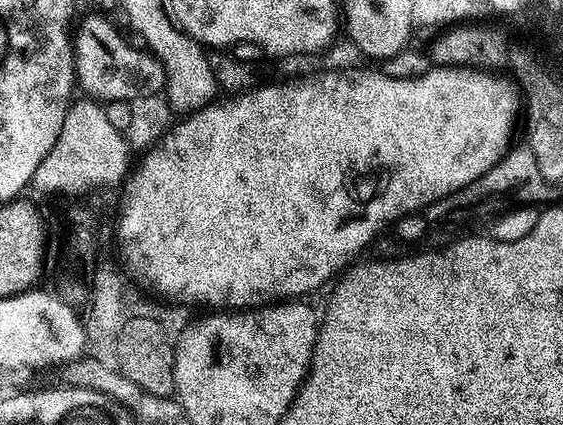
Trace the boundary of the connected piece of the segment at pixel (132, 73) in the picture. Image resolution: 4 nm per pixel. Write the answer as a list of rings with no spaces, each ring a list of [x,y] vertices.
[[[84,21],[74,33],[74,48],[76,51],[76,79],[79,88],[85,94],[88,94],[96,101],[103,103],[111,101],[117,97],[132,97],[141,93],[151,93],[153,89],[160,88],[161,72],[160,66],[156,65],[151,58],[144,57],[143,54],[133,53],[132,49],[128,49],[127,45],[122,43],[124,37],[122,33],[116,29],[107,29],[100,21]]]

